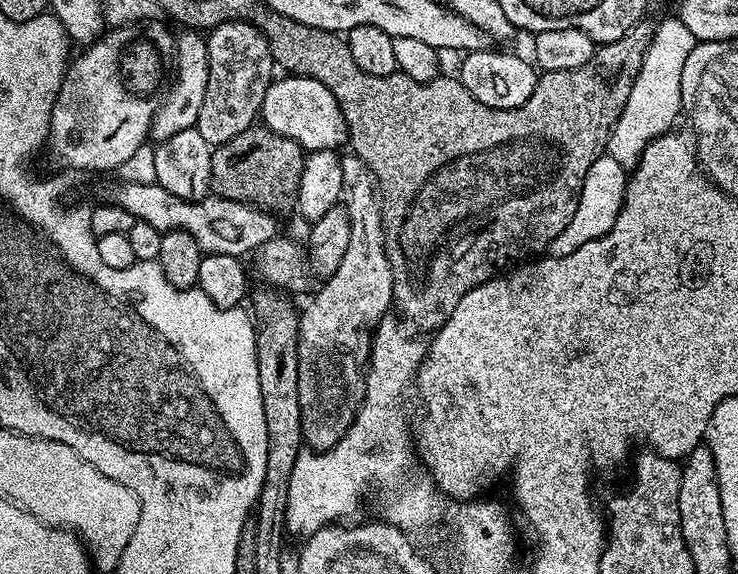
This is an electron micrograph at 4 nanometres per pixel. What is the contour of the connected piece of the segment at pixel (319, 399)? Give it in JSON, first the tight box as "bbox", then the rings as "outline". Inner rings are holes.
{"bbox":[298,154,393,453],"outline":[[[355,154],[340,156],[342,162],[342,207],[348,211],[350,242],[346,254],[338,262],[338,270],[323,281],[320,293],[312,304],[300,312],[300,337],[298,338],[298,402],[300,403],[300,434],[313,453],[333,448],[350,430],[360,405],[364,402],[366,365],[370,359],[370,333],[393,307],[392,275],[390,262],[384,249],[384,227],[380,217],[380,202],[372,172]]]}

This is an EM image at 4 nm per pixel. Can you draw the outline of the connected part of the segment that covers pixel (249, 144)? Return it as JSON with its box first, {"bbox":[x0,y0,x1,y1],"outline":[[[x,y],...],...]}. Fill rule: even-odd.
{"bbox":[209,124,305,214],"outline":[[[253,124],[248,129],[236,134],[228,142],[215,147],[211,154],[209,184],[211,193],[226,198],[228,201],[242,201],[263,208],[274,214],[292,208],[295,205],[297,188],[300,185],[305,151],[300,144],[284,135],[277,135],[263,124]],[[216,156],[220,156],[220,168],[228,164],[228,156],[236,156],[236,172],[228,180],[228,188],[220,184],[224,176],[216,172]]]}

